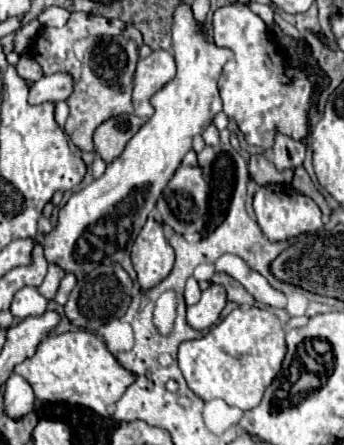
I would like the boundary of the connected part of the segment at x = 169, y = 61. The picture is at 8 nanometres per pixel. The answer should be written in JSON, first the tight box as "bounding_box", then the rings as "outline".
{"bounding_box":[134,50,176,118],"outline":[[[154,50],[150,56],[142,58],[136,68],[136,88],[134,88],[134,114],[140,118],[150,118],[154,114],[154,106],[150,104],[150,98],[166,86],[176,74],[176,62],[174,56],[166,50]]]}

